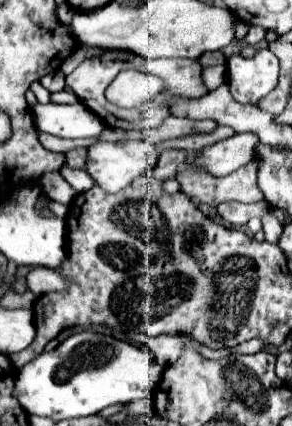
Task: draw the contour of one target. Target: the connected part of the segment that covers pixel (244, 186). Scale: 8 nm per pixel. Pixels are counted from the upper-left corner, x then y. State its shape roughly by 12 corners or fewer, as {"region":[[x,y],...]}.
{"region":[[188,155],[176,175],[182,193],[212,207],[222,201],[264,201],[260,161],[212,177]]}

